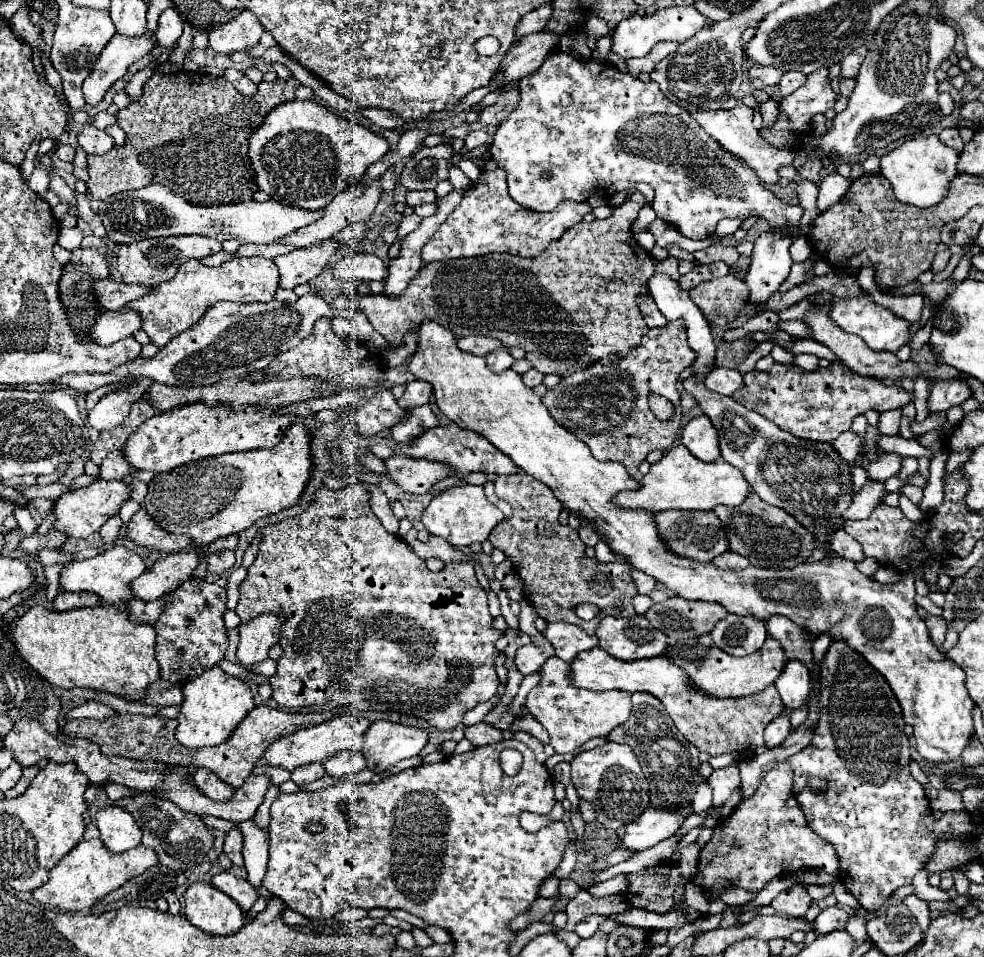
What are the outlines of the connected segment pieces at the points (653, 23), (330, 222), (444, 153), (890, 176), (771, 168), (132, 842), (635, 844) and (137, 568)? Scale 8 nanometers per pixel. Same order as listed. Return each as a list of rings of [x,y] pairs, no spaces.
[[[694,5],[690,7],[666,7],[666,9],[658,9],[652,15],[632,15],[628,19],[622,19],[622,23],[616,25],[614,35],[612,35],[612,49],[624,57],[644,57],[658,41],[676,41],[676,43],[684,43],[688,39],[694,37],[696,31],[704,29],[708,25],[708,17],[704,17]]]
[[[378,181],[378,183],[372,183],[372,185],[364,187],[364,189],[360,189],[358,185],[352,185],[352,187],[348,187],[346,191],[342,191],[340,195],[336,195],[336,197],[324,207],[324,215],[322,215],[318,221],[310,223],[308,227],[302,227],[302,229],[294,231],[292,235],[286,235],[286,237],[282,237],[282,239],[276,239],[276,243],[280,243],[280,245],[294,245],[294,247],[308,247],[308,245],[312,245],[312,243],[330,239],[332,235],[340,233],[344,227],[348,227],[348,225],[352,225],[352,223],[368,221],[370,215],[374,213],[374,207],[376,207],[378,199],[380,199],[380,181]]]
[[[450,143],[422,147],[406,161],[400,173],[400,183],[406,189],[434,189],[438,181],[448,179],[452,157]]]
[[[938,135],[912,137],[906,139],[902,145],[898,145],[896,149],[882,155],[880,173],[892,183],[898,201],[916,207],[932,207],[948,193],[948,183],[958,173],[956,161],[958,161],[958,151],[944,145]]]
[[[736,105],[734,109],[720,109],[720,111],[702,111],[702,113],[694,113],[694,117],[698,119],[698,123],[706,129],[708,135],[712,135],[718,143],[724,143],[722,147],[732,151],[734,155],[742,157],[752,169],[756,169],[758,177],[766,183],[766,185],[774,185],[778,179],[778,167],[784,165],[792,165],[796,151],[792,147],[772,147],[768,141],[764,141],[764,137],[753,128],[753,108],[748,105]]]
[[[106,807],[96,815],[96,825],[104,847],[112,853],[124,853],[140,845],[140,827],[134,817],[120,807]]]
[[[692,807],[688,811],[654,811],[646,809],[638,819],[626,825],[622,835],[622,845],[630,851],[644,851],[654,847],[656,843],[672,837],[680,823],[686,819],[686,815],[692,813]]]
[[[116,545],[116,547],[108,549],[108,551],[98,553],[96,557],[66,563],[62,567],[62,571],[60,571],[60,589],[62,591],[90,591],[90,593],[100,595],[110,605],[126,603],[126,601],[130,601],[128,583],[132,579],[140,577],[144,571],[146,571],[146,565],[144,565],[144,561],[142,561],[142,557],[138,553]]]

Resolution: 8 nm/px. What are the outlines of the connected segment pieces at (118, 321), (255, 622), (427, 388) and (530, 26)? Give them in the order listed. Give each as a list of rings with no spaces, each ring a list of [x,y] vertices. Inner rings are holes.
[[[122,307],[118,311],[104,311],[100,317],[96,317],[96,323],[90,329],[90,339],[98,345],[112,345],[120,339],[132,337],[132,333],[138,329],[140,317],[132,309]]]
[[[260,615],[238,627],[240,645],[236,659],[242,667],[252,667],[268,657],[268,649],[278,641],[282,615]]]
[[[412,381],[406,385],[404,395],[396,401],[402,409],[410,409],[410,407],[418,407],[418,405],[426,405],[430,401],[430,393],[432,393],[432,385],[426,381]]]
[[[552,3],[544,5],[544,7],[538,7],[536,11],[524,15],[520,27],[516,27],[516,35],[518,37],[524,37],[524,35],[530,35],[530,33],[536,33],[536,31],[542,31],[546,27],[546,23],[550,21],[550,15],[552,15]]]

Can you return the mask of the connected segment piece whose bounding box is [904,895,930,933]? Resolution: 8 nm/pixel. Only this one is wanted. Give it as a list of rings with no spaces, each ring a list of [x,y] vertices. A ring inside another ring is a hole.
[[[908,895],[908,897],[904,899],[904,905],[906,905],[914,915],[916,915],[916,919],[918,919],[918,923],[920,923],[922,933],[926,933],[926,931],[928,931],[928,925],[930,925],[930,911],[928,911],[928,903],[920,901],[916,895]]]

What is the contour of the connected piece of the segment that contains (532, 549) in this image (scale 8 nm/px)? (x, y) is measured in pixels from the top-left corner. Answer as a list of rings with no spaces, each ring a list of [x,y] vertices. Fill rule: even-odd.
[[[524,473],[500,475],[496,479],[496,495],[508,501],[514,509],[510,519],[502,519],[490,533],[488,541],[514,559],[514,571],[524,579],[526,599],[532,601],[538,615],[546,621],[568,621],[594,635],[598,623],[606,615],[634,617],[636,611],[630,603],[636,593],[636,585],[630,577],[630,567],[624,563],[600,563],[584,555],[586,545],[580,541],[576,529],[558,523],[562,503],[548,491],[548,487],[536,479],[528,479]],[[614,601],[622,601],[622,609],[614,607]],[[580,603],[592,603],[600,613],[592,621],[584,621],[576,615]]]

